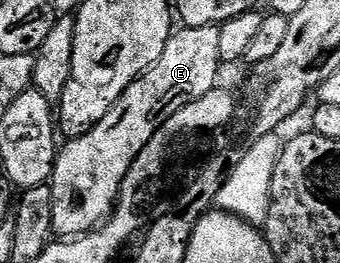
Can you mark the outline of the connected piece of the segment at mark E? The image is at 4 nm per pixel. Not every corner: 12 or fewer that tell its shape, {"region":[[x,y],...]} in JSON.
{"region":[[218,27],[172,31],[149,71],[58,149],[52,233],[102,225],[143,147],[221,69]]}

